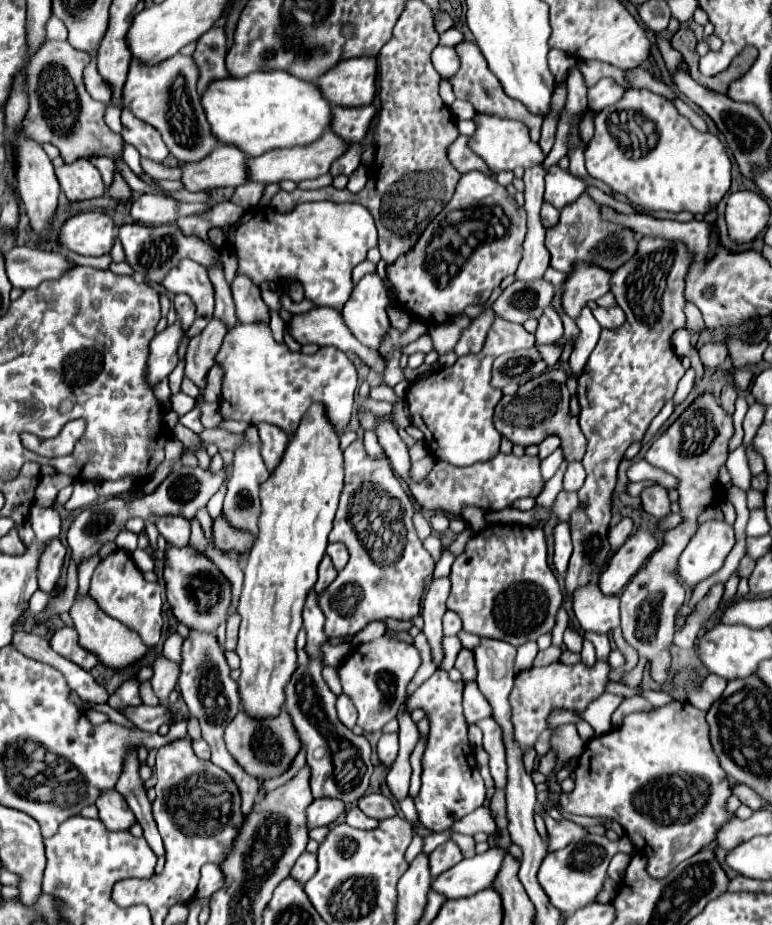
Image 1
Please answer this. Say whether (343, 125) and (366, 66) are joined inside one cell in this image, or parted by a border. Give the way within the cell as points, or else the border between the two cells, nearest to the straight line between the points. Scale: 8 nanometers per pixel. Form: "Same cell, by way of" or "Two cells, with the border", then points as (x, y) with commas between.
Two cells, with the border (333, 105), (343, 106), (344, 108), (353, 108), (367, 106), (376, 103)

